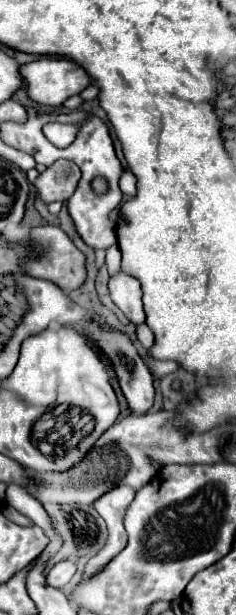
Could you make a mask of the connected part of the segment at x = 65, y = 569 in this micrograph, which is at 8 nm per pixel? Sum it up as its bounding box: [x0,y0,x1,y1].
[47,561,77,589]

